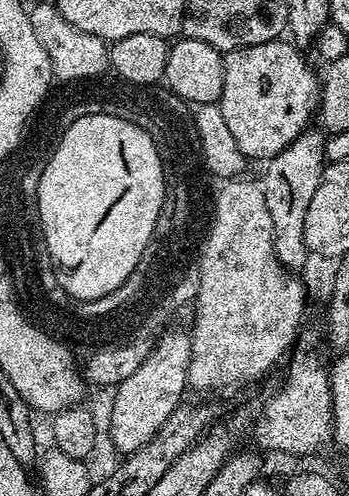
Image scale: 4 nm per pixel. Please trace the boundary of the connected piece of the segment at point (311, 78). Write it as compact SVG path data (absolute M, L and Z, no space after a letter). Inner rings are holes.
M280 39L223 54L225 83L217 104L233 139L237 139L237 147L248 159L276 157L308 129L316 116L321 81L298 51L290 40Z

